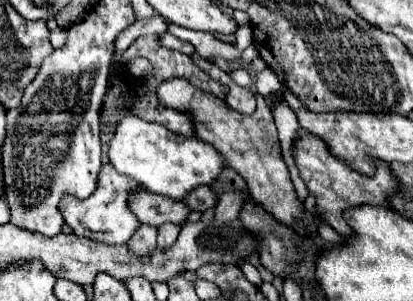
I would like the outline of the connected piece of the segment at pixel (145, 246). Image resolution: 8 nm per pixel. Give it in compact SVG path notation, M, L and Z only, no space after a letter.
M144 224L144 238L138 238L140 234L136 234L134 238L130 238L128 240L128 246L132 248L132 252L134 254L140 254L140 256L144 256L146 252L152 252L152 248L156 246L156 236L158 236L158 228L154 228L154 226L148 226L148 224Z

